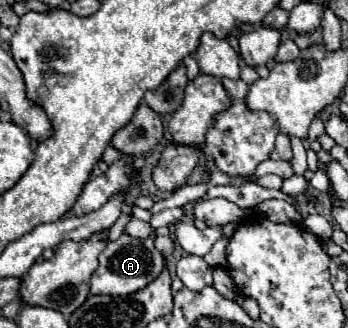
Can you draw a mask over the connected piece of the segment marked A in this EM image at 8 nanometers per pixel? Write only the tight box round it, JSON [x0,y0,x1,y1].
[90,235,164,295]

